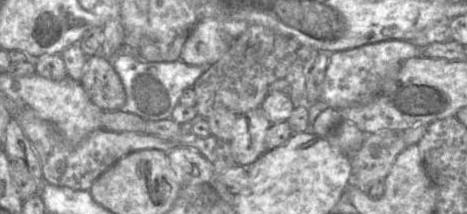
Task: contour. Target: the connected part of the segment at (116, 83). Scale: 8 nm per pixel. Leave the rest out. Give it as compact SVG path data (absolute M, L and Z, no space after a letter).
M100 55L89 57L80 85L90 101L102 111L123 110L126 102L124 87L107 59Z

